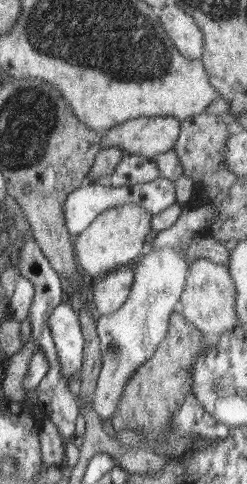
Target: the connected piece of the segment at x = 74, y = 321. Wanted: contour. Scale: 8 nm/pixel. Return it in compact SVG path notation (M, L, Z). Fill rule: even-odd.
M68 302L61 303L53 309L48 327L56 344L61 374L68 381L82 370L84 358L86 341L78 314Z

